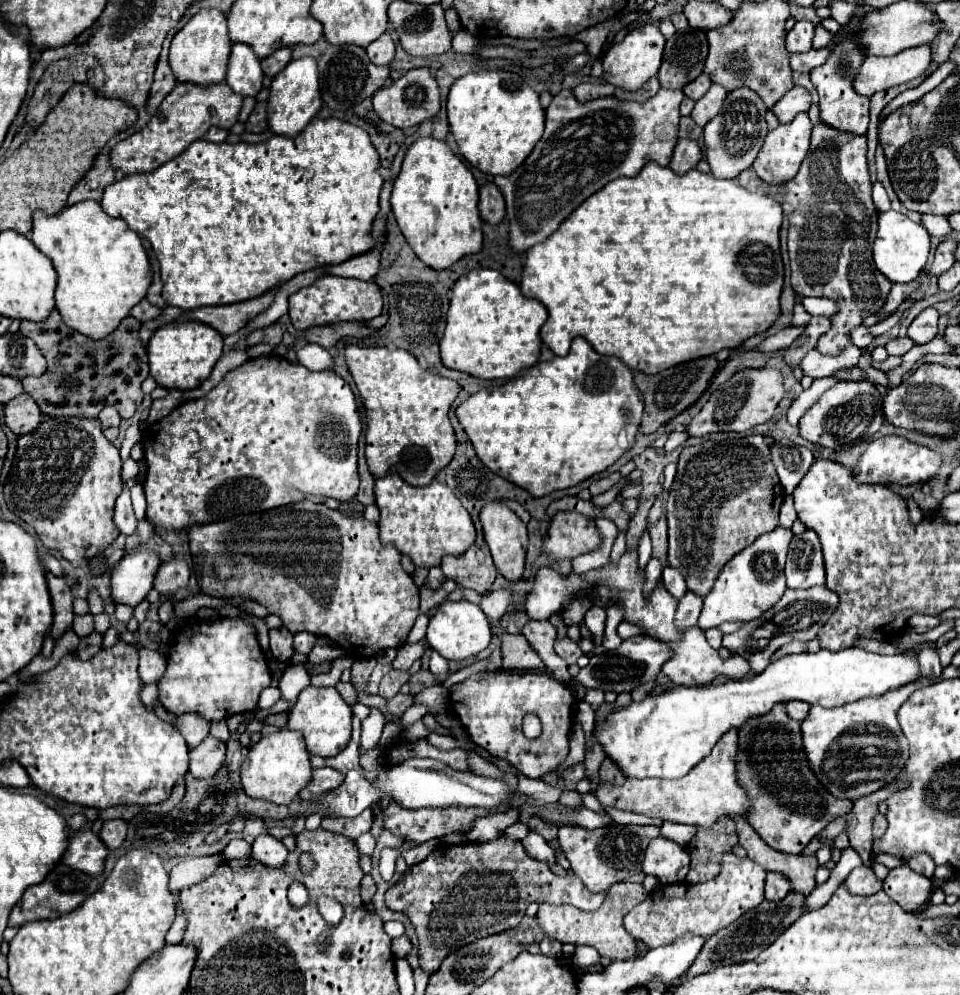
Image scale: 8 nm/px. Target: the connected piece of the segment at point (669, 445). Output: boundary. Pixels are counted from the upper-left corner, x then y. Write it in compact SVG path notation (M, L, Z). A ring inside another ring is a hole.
M672 432L672 434L668 436L668 440L666 440L664 450L666 450L666 452L672 452L672 450L676 450L678 446L682 446L686 440L688 440L688 434L686 434L686 432Z

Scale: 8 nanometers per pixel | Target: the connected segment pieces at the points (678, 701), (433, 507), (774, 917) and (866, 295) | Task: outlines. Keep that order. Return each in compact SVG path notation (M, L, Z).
M846 648L846 650L820 650L816 654L802 652L784 656L768 668L758 674L752 680L738 680L728 682L722 686L674 686L672 690L666 690L660 696L646 696L642 702L632 702L626 708L614 710L606 722L598 728L596 736L600 744L604 746L606 754L624 770L626 776L634 778L682 778L686 776L702 758L710 754L714 744L720 740L724 732L730 728L740 728L748 718L760 716L772 710L776 702L788 702L788 700L804 700L808 704L818 704L824 708L842 706L846 702L854 702L866 696L880 696L888 690L896 690L900 686L906 686L910 682L916 682L920 678L920 664L914 654L872 654L862 648Z
M392 470L376 480L374 494L376 506L380 508L380 542L394 544L402 554L410 556L416 566L438 566L442 556L462 554L474 544L476 530L472 518L444 482L432 480L428 486L414 488Z
M790 890L788 896L782 898L782 900L764 900L760 906L756 906L754 910L746 912L744 916L740 916L728 928L718 930L716 934L712 934L706 940L706 944L704 944L702 952L698 954L698 958L694 960L694 964L688 968L686 976L692 978L696 974L710 972L718 964L734 964L734 962L754 960L760 950L770 946L792 922L796 922L804 914L804 910L806 910L804 902L806 902L806 896L804 894L796 894L794 890Z
M824 122L812 128L810 150L800 172L784 184L766 184L752 170L742 172L736 180L750 190L762 190L782 204L790 220L788 254L792 266L792 288L798 296L822 296L836 302L838 312L830 318L832 328L820 336L818 350L836 356L848 342L850 332L862 320L878 312L892 282L876 270L872 260L872 242L878 230L878 210L872 202L872 184L868 172L866 136L844 134Z

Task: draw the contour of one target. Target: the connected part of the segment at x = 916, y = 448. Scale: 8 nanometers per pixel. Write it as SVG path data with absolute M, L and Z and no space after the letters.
M884 436L878 440L872 440L866 448L866 452L858 458L858 464L854 468L854 478L860 484L900 484L910 486L918 482L928 482L938 468L942 466L942 454L924 446L906 440L904 436Z

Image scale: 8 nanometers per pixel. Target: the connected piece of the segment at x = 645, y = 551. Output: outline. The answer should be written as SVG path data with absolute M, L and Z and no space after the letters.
M645 529L640 536L640 542L638 542L638 552L640 552L640 560L638 560L638 566L644 568L652 556L652 546L650 546L650 535L647 529Z

